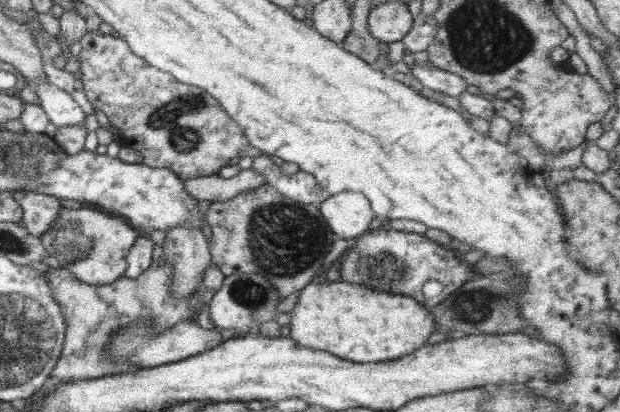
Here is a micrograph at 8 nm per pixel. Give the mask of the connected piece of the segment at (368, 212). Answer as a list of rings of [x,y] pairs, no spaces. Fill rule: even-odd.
[[[354,191],[330,195],[318,209],[333,236],[346,241],[362,236],[376,218],[367,198]]]

